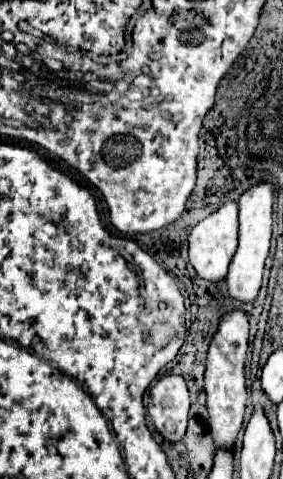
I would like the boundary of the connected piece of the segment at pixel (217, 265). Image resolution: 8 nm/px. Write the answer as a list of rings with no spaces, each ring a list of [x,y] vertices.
[[[236,201],[222,203],[216,213],[208,215],[192,229],[188,241],[190,241],[190,263],[196,269],[198,277],[212,283],[224,281],[228,273],[228,265],[238,247],[238,203]]]

